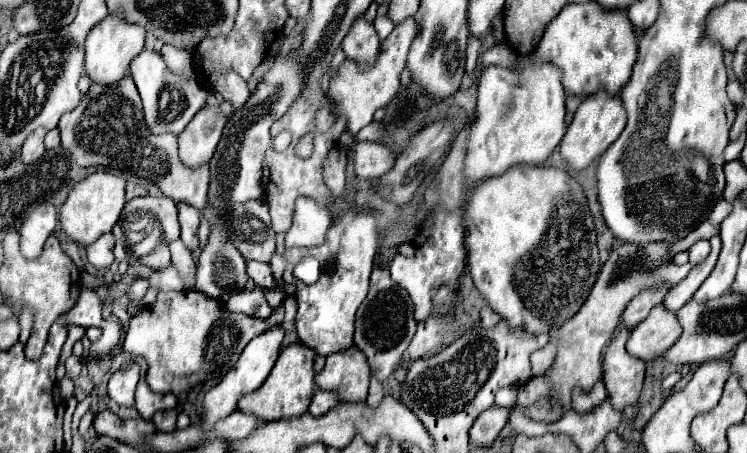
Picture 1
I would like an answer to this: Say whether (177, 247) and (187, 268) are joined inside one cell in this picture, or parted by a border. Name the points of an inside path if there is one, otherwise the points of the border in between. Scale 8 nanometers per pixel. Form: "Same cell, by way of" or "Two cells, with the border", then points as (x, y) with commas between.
Same cell, by way of (183, 259)

